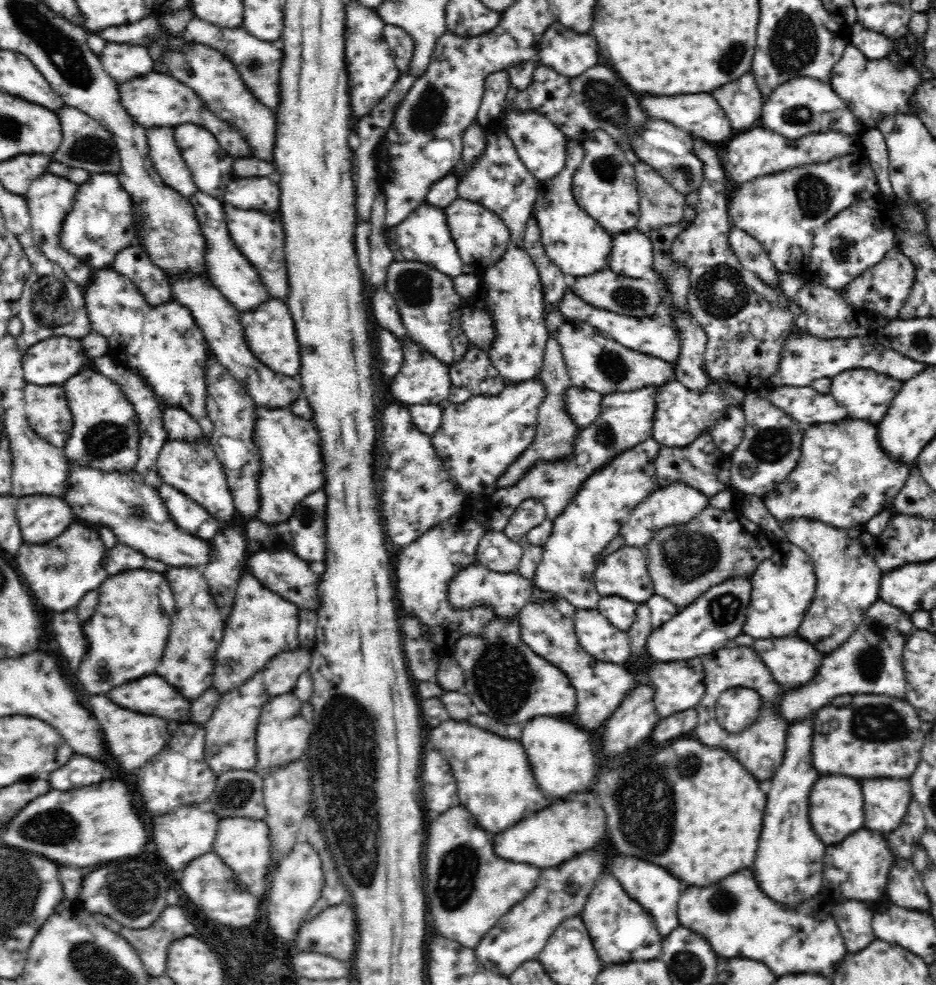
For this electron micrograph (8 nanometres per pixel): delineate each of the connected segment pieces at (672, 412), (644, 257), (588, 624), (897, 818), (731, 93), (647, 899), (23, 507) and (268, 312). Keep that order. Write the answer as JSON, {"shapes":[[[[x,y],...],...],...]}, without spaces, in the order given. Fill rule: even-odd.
{"shapes":[[[[672,380],[656,387],[654,403],[656,403],[655,420],[652,437],[660,443],[662,448],[683,447],[694,442],[700,434],[715,428],[722,412],[732,402],[742,402],[744,391],[732,383],[710,382],[705,393],[694,393],[682,383]]],[[[634,228],[611,234],[612,246],[608,256],[608,268],[619,275],[640,278],[652,270],[653,244],[650,237]]],[[[597,608],[577,609],[574,614],[574,630],[581,647],[590,656],[607,663],[631,663],[630,636],[614,628]]],[[[900,778],[862,780],[864,792],[864,828],[888,834],[902,824],[913,793],[908,782]]],[[[746,74],[712,92],[712,96],[726,113],[730,126],[737,132],[758,125],[761,118],[765,102],[754,80],[754,75]]],[[[618,856],[610,862],[610,872],[622,885],[624,891],[633,900],[636,900],[644,908],[644,911],[652,915],[654,925],[656,925],[658,935],[662,937],[662,940],[679,927],[677,906],[680,900],[680,892],[682,892],[682,884],[680,884],[678,878],[674,878],[672,874],[668,874],[664,868],[660,868],[656,864],[648,864],[646,860],[622,858],[622,856]]],[[[50,495],[19,497],[16,518],[23,542],[28,545],[54,540],[76,522],[68,503],[61,497]]],[[[266,300],[260,307],[252,311],[242,311],[239,314],[244,341],[254,357],[260,360],[274,372],[289,377],[298,377],[301,366],[300,346],[296,336],[295,323],[293,322],[289,308],[283,300]]]]}

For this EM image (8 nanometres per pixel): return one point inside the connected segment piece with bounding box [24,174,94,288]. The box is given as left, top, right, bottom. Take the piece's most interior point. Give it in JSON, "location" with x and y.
{"location":[50,198]}

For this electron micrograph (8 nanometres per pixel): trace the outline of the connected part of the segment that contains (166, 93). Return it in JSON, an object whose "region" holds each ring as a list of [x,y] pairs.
{"region":[[[156,71],[138,76],[128,80],[126,83],[118,83],[118,95],[120,95],[120,105],[126,109],[128,115],[132,115],[132,119],[145,129],[154,127],[174,128],[179,124],[196,124],[202,128],[208,129],[220,146],[227,151],[230,156],[250,157],[250,145],[246,143],[246,139],[228,123],[218,119],[210,110],[206,109],[204,101],[192,91],[192,88],[186,86],[174,77]]]}

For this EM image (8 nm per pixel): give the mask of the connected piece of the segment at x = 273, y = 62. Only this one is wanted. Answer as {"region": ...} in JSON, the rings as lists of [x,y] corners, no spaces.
{"region":[[[194,17],[186,24],[185,37],[194,43],[206,45],[228,57],[240,73],[242,81],[260,103],[276,112],[280,100],[280,69],[283,63],[283,47],[280,43],[263,41],[252,36],[244,26],[224,28]]]}

